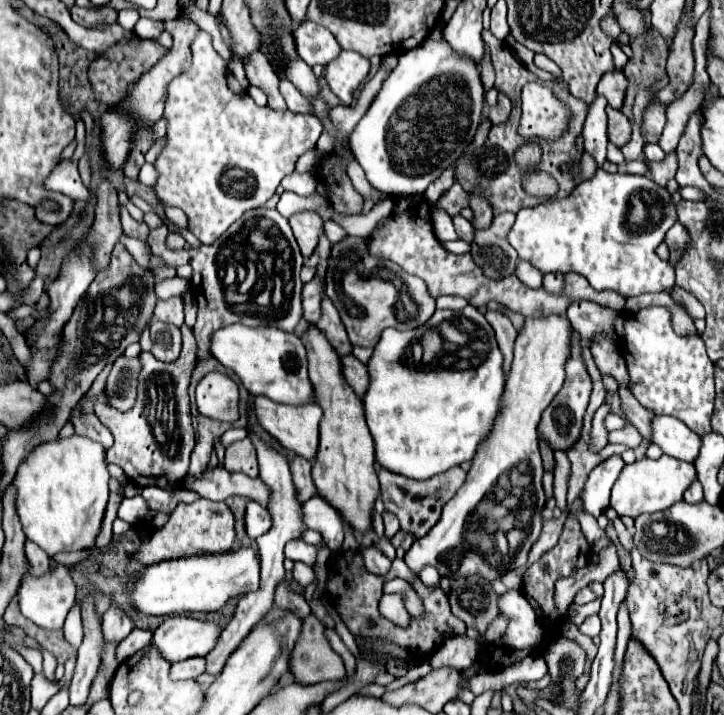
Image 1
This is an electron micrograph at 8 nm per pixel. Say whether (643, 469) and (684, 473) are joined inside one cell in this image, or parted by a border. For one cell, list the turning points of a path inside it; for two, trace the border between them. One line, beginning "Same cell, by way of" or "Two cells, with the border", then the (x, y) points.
Same cell, by way of (663, 472)

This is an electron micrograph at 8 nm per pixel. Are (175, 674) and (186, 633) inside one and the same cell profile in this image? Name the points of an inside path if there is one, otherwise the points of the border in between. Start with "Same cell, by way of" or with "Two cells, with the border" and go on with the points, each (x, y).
Two cells, with the border (171, 663), (187, 660), (188, 658), (205, 657)

